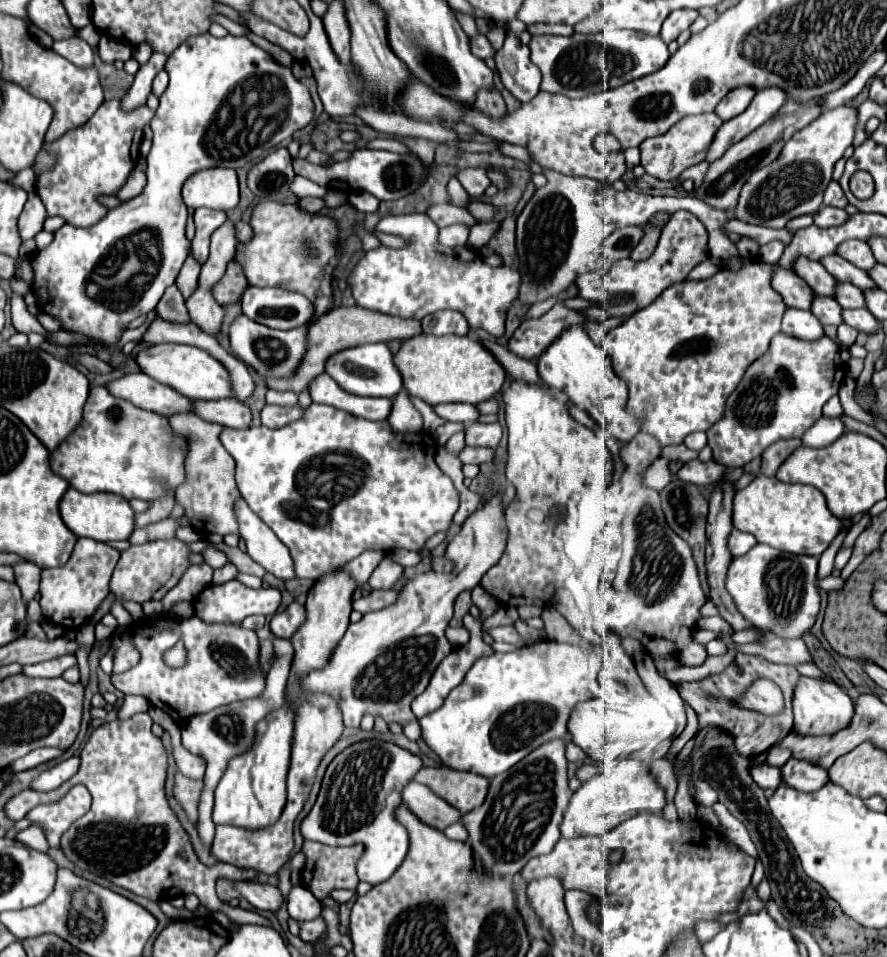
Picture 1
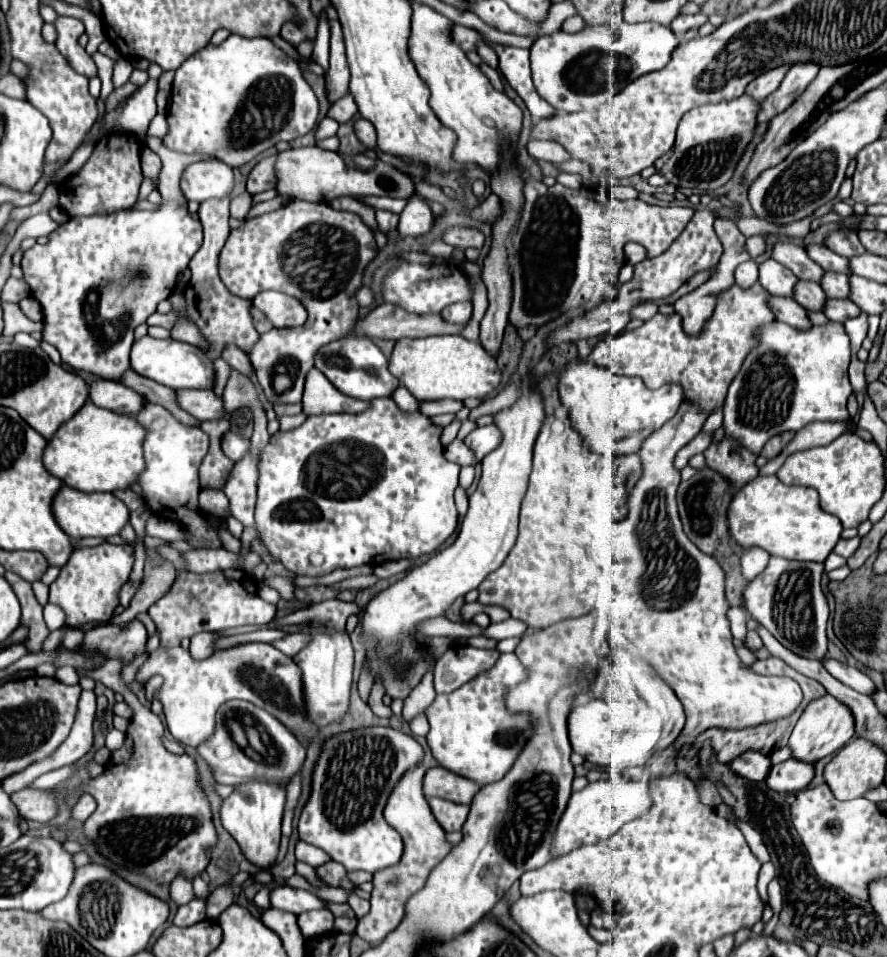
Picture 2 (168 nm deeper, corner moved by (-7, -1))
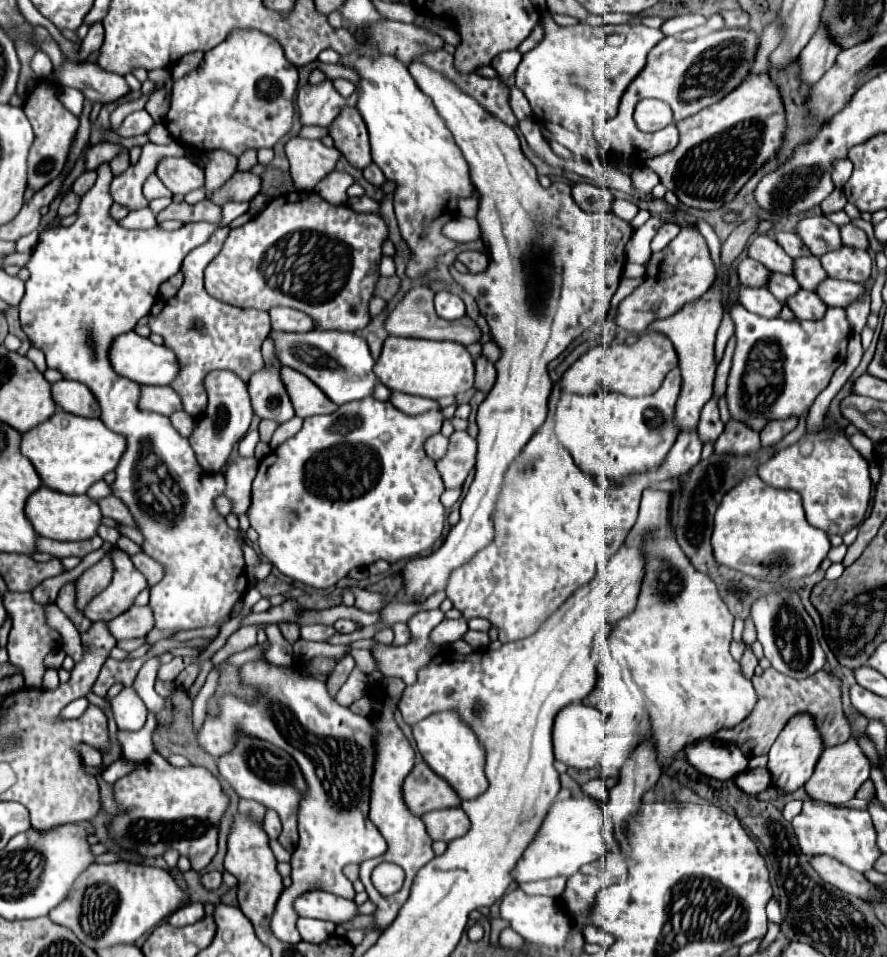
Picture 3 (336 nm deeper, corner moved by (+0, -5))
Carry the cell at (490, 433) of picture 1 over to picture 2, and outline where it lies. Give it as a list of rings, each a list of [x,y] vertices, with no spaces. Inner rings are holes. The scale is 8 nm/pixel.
[[[487,425],[487,427],[477,427],[475,431],[471,431],[465,439],[465,445],[475,451],[477,459],[483,459],[487,453],[497,449],[501,439],[503,439],[501,431],[495,425]]]

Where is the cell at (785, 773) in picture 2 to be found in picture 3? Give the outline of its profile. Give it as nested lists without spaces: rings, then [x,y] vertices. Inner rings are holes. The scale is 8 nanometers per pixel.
[[[744,769],[742,773],[738,773],[734,783],[748,795],[756,795],[772,785],[770,773],[766,769]]]

